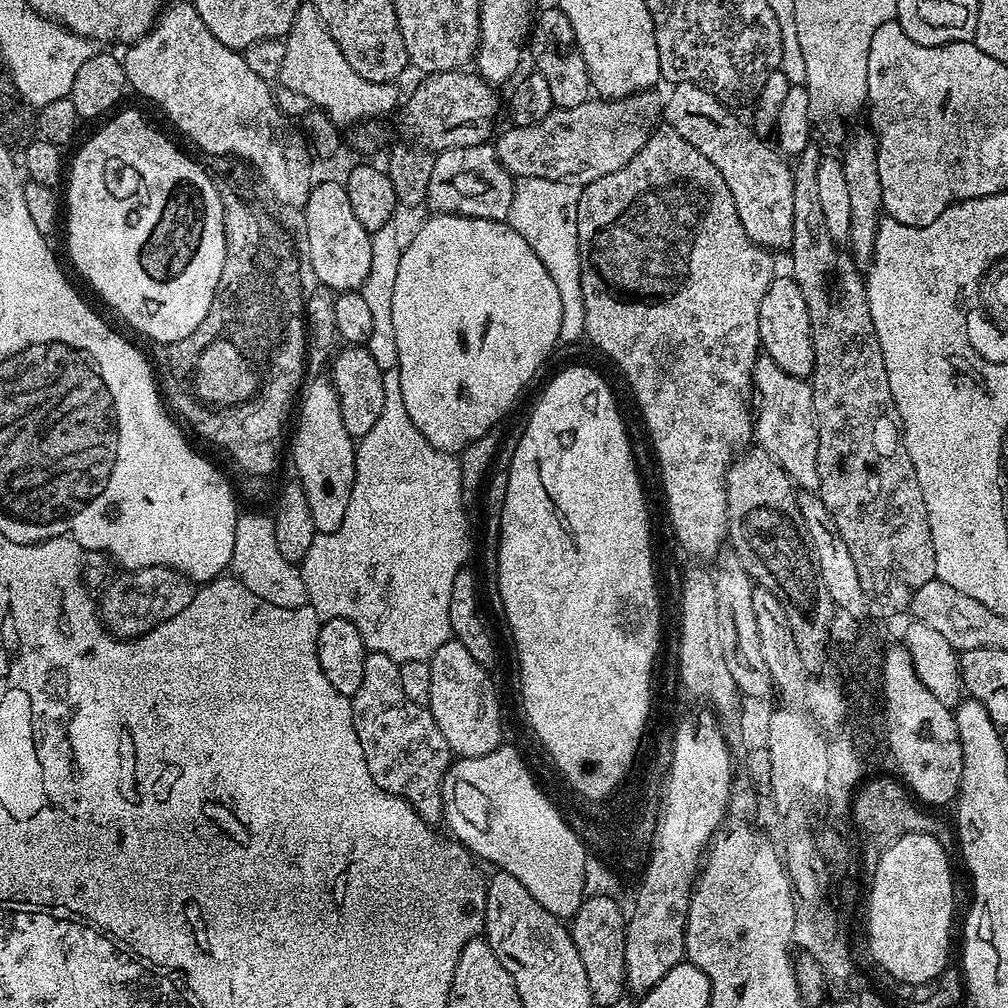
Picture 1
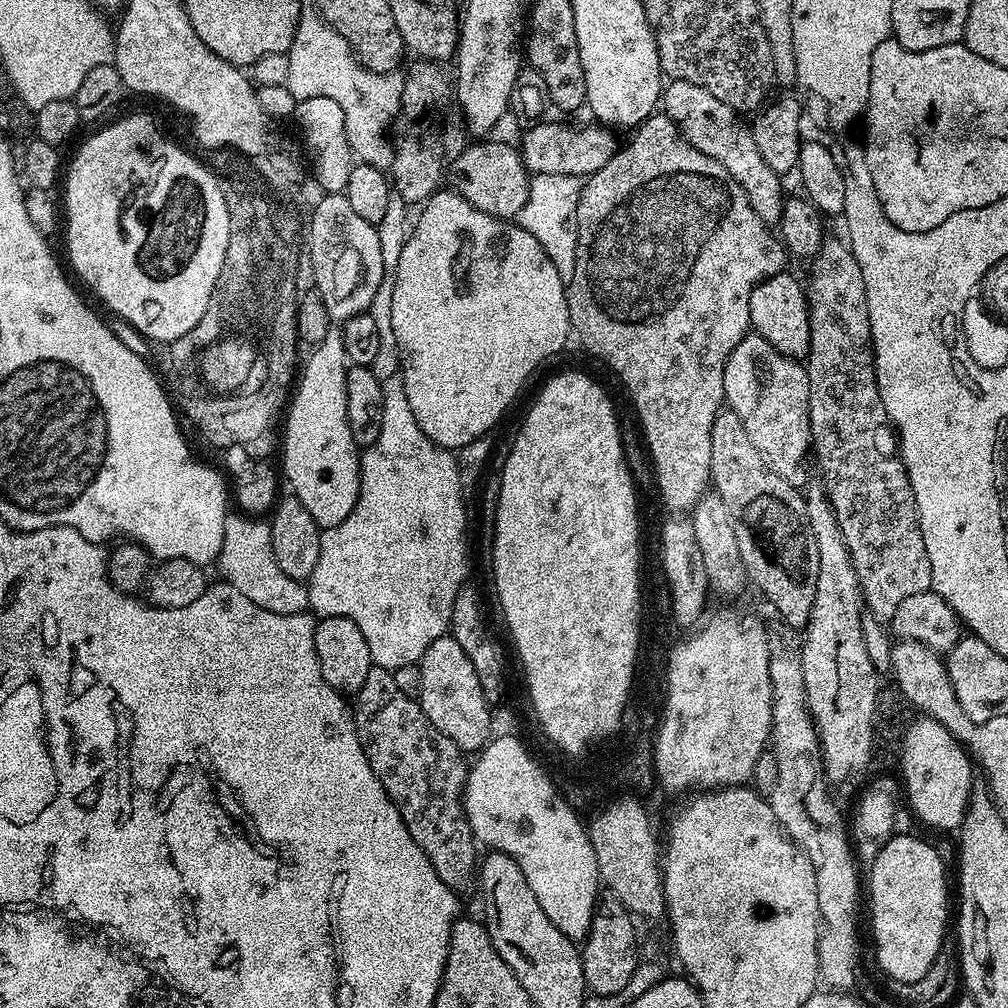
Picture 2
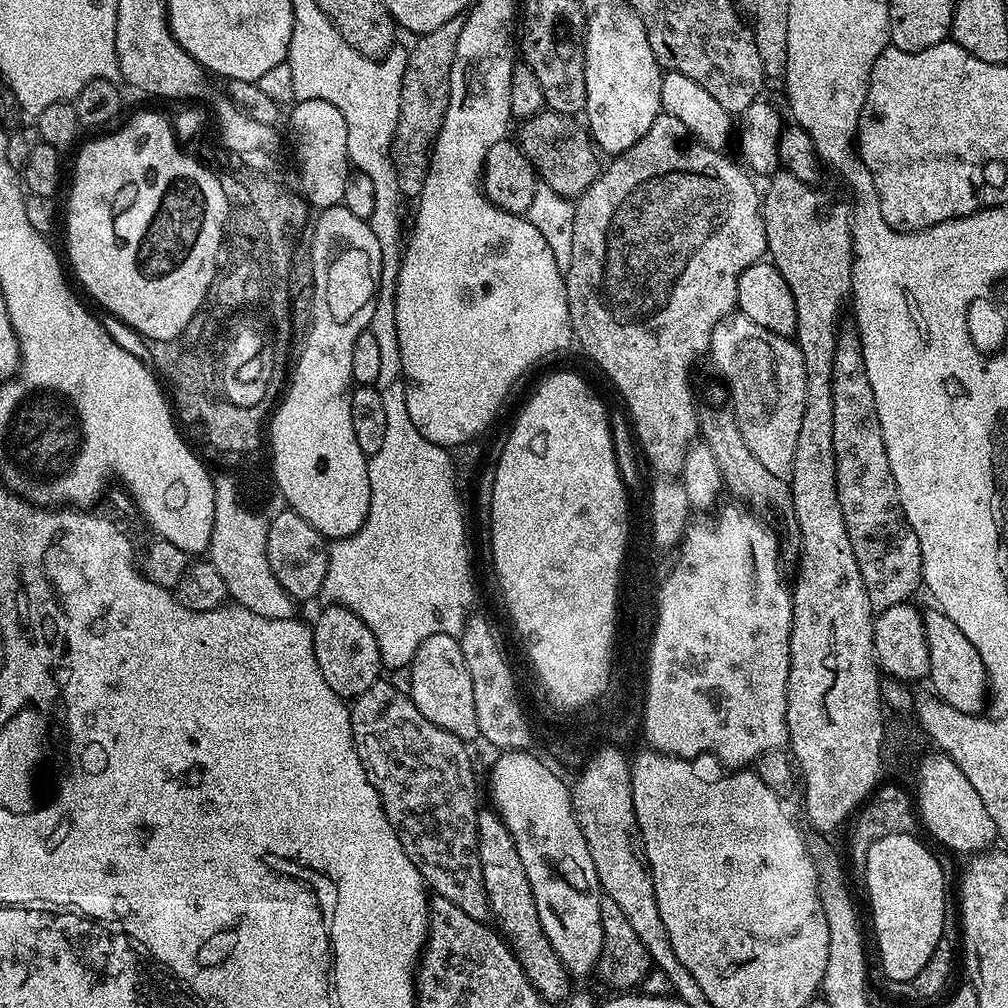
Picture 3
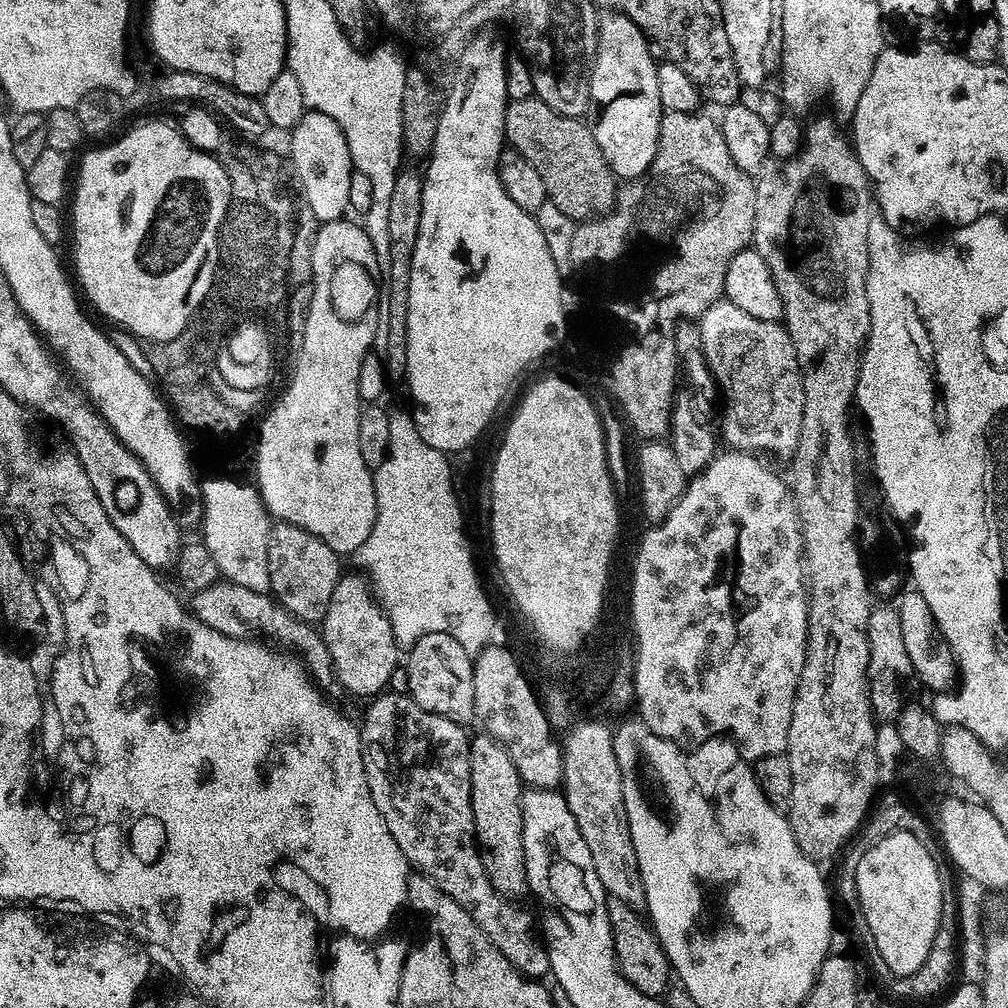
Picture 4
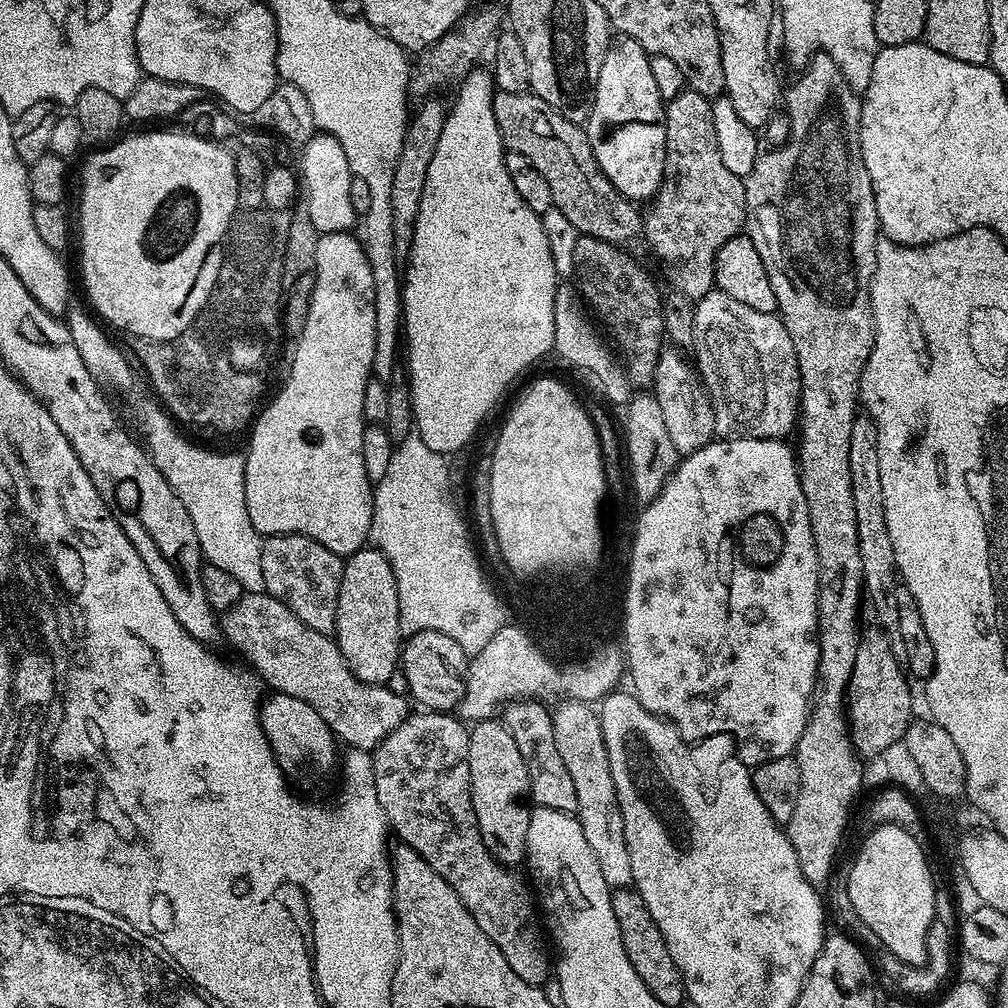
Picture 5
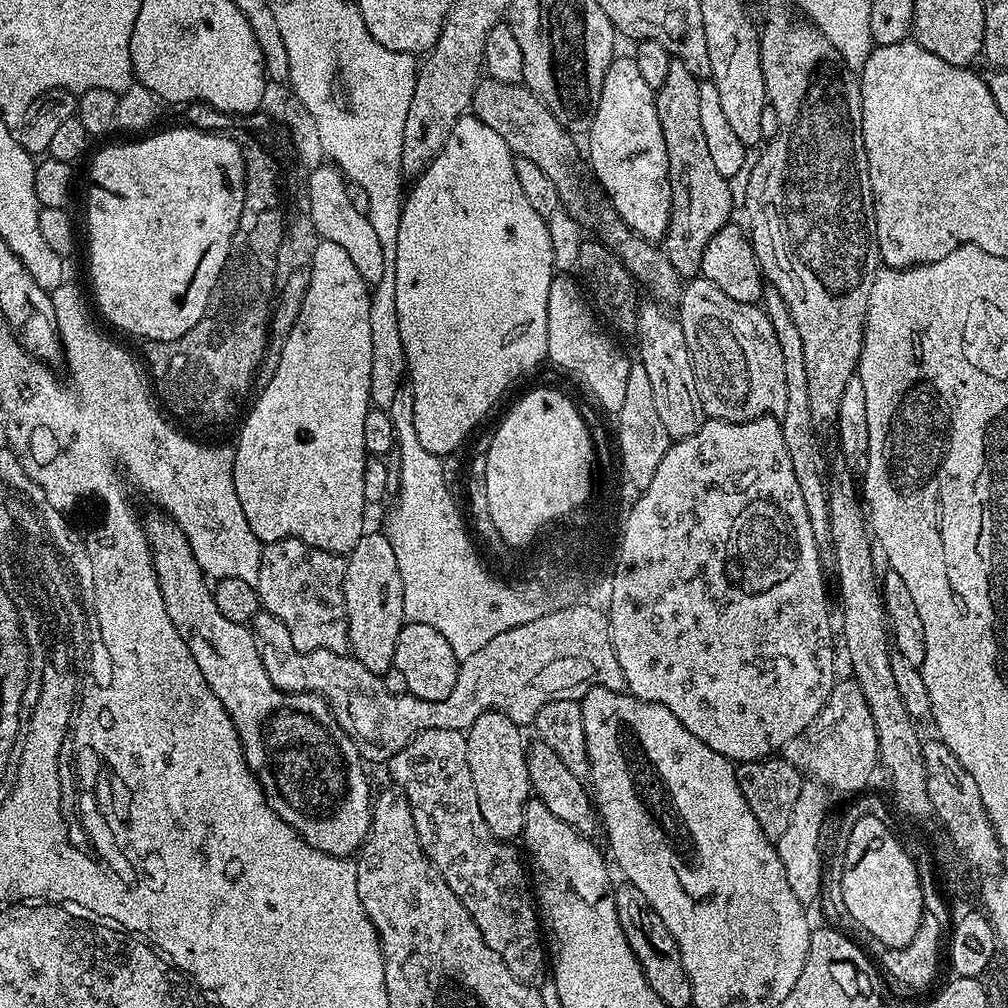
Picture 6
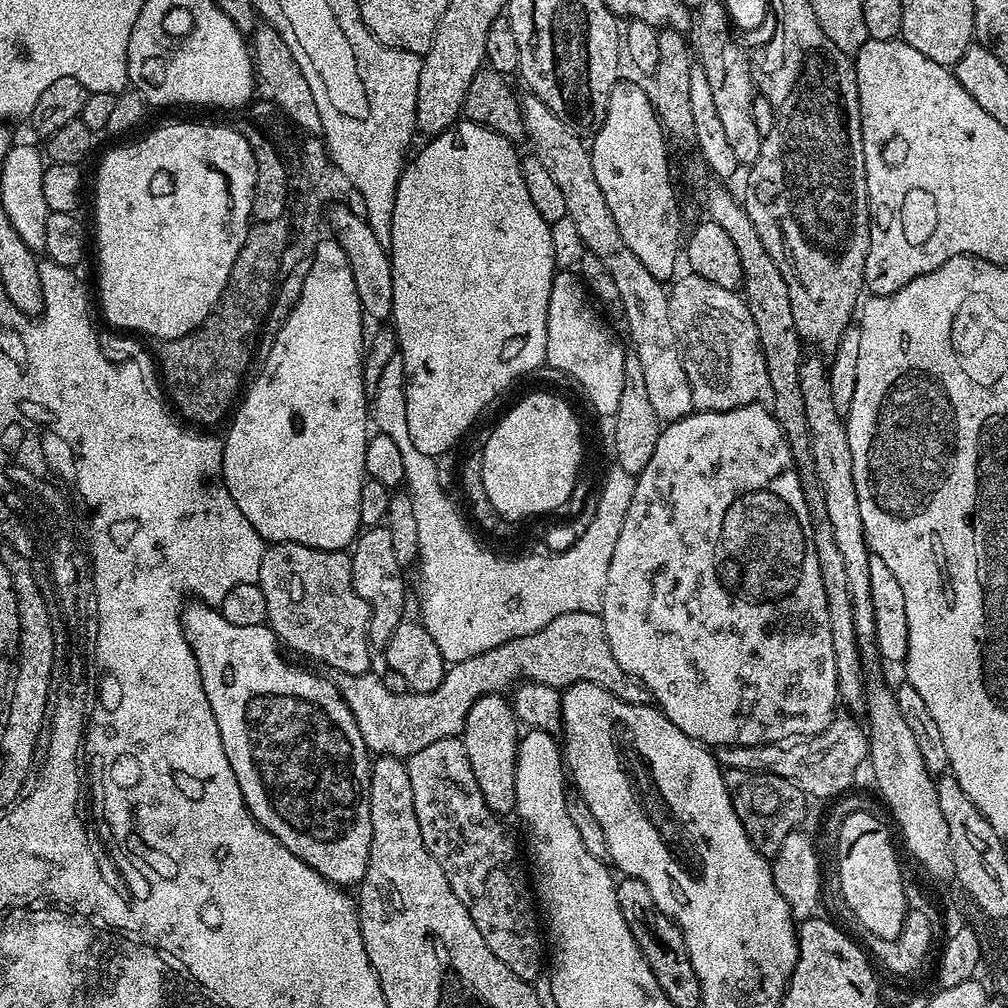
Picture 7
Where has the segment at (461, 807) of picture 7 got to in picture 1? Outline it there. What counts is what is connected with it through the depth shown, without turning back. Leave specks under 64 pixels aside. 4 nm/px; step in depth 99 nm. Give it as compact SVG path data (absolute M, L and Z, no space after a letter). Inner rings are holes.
M368 652L362 666L362 686L350 697L354 730L366 758L370 778L390 794L400 796L425 822L436 826L444 819L442 786L454 759L438 722L427 707L407 700L399 678L400 665L386 654Z

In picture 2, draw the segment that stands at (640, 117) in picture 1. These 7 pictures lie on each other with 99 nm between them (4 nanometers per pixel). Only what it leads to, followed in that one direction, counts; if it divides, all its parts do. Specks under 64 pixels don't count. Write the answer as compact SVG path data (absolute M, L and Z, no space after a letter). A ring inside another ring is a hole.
M536 122L518 143L518 151L532 174L566 174L587 178L602 170L615 154L618 141L607 127L575 128L572 124L544 124Z

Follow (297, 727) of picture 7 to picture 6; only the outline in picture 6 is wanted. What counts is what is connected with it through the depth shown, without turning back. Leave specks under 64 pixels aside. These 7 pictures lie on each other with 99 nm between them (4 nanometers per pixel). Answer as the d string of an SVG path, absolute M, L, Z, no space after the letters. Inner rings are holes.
M163 519L147 521L146 535L148 537L148 546L152 550L152 565L154 566L154 574L162 594L162 602L166 606L166 614L170 618L174 630L178 630L182 642L190 650L194 662L198 662L198 670L202 670L202 678L206 678L210 690L214 690L218 702L222 702L222 706L230 714L240 739L240 745L244 748L244 761L248 763L248 768L252 771L256 781L260 783L260 789L264 791L266 802L272 807L274 814L278 814L278 818L282 818L282 822L286 822L314 850L322 850L331 856L342 856L345 858L359 853L364 840L368 836L368 827L372 825L372 805L370 803L370 792L368 796L368 776L364 773L366 764L358 754L356 743L348 737L346 730L342 730L342 726L338 726L330 706L321 696L316 696L313 692L283 692L278 690L278 686L274 686L274 682L270 682L270 678L266 674L266 666L262 666L262 658L256 645L256 638L252 635L251 627L238 622L230 622L222 614L218 614L218 606L212 597L213 585L206 579L202 566L198 566L198 558L194 558L194 550L190 550L190 542L186 538L186 534L172 519Z

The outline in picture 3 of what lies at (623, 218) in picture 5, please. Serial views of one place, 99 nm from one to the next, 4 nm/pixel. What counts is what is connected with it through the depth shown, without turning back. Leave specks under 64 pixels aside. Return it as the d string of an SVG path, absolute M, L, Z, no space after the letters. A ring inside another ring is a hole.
M545 110L519 125L520 149L524 151L524 157L536 167L537 177L547 187L558 190L558 194L569 198L582 195L602 170L602 164L598 162L599 153L588 134L587 127L580 125L579 128L576 122L571 116Z

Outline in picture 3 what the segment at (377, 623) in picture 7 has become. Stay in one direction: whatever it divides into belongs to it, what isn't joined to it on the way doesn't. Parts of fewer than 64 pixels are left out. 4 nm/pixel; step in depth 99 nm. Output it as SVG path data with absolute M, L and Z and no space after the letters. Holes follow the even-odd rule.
M328 604L321 610L316 624L311 625L311 630L318 670L322 670L322 678L326 678L334 694L338 694L346 702L351 702L381 679L382 665L378 642L374 642L370 626L366 626L366 622L358 618L358 614L340 604Z

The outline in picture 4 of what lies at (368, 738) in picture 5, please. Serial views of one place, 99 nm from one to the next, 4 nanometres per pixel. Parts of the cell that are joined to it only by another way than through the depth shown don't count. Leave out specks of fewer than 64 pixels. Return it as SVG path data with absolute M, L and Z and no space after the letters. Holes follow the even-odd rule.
M221 578L216 583L206 586L206 590L191 593L191 615L227 636L277 640L280 643L277 645L281 649L291 650L296 654L304 652L302 663L308 669L312 679L321 689L328 690L328 687L333 687L334 677L330 652L326 650L326 642L320 637L319 631L313 625L290 614L282 605L276 603L271 595L263 596L262 593L255 592L252 588L255 587L244 582L233 582ZM264 636L269 636L269 638Z

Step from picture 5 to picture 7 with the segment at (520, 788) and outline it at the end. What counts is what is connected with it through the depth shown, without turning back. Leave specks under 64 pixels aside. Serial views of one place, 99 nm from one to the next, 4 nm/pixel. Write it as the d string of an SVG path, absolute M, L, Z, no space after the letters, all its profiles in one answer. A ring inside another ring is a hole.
M486 694L478 698L478 702L470 706L470 714L466 714L462 733L466 758L470 758L470 770L474 770L474 779L486 798L486 806L497 814L511 813L516 807L516 747L521 735L521 725L507 695Z

